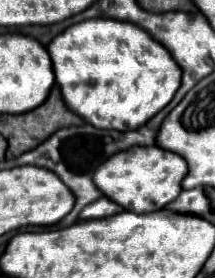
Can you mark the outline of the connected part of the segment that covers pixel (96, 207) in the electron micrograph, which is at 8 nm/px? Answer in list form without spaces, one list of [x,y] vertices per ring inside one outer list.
[[[99,198],[99,200],[95,200],[93,204],[89,204],[81,214],[79,214],[79,220],[93,220],[93,218],[107,218],[107,216],[115,216],[115,214],[119,214],[121,212],[121,208],[115,204],[115,202],[111,202],[109,198]]]

